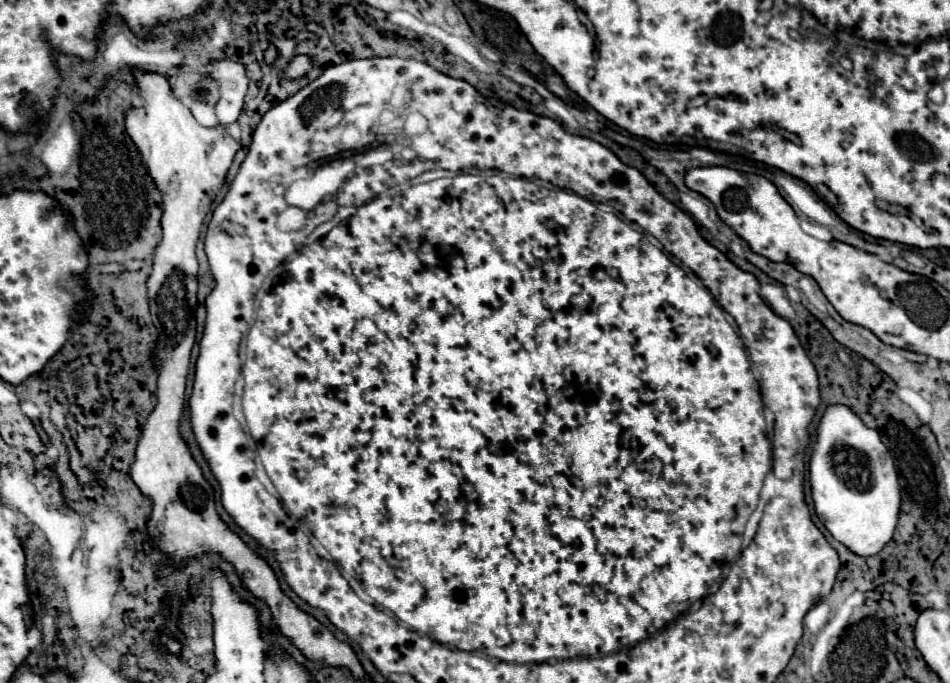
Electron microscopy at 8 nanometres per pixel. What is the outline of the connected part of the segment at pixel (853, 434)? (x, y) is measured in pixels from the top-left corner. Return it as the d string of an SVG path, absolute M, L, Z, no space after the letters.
M833 404L825 408L817 426L817 442L809 460L809 482L819 520L831 532L831 536L845 544L851 552L859 556L873 556L891 540L901 505L897 470L893 470L893 458L885 444L879 440L879 434L867 428L849 406Z

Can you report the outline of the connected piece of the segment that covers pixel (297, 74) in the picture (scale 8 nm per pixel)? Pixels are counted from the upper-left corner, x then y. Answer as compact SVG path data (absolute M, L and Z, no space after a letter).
M297 56L291 64L289 64L289 68L287 68L287 76L289 78L293 78L293 80L297 80L297 78L301 78L301 76L305 76L307 74L307 70L311 68L311 62L309 62L309 58L307 56Z

